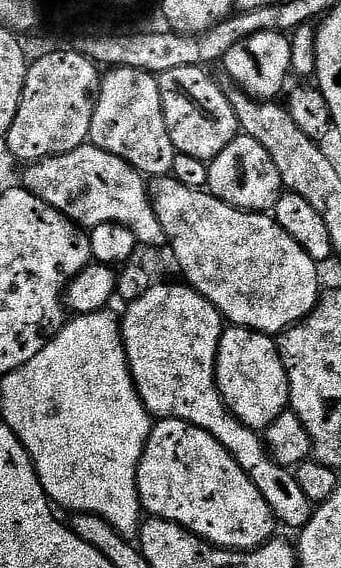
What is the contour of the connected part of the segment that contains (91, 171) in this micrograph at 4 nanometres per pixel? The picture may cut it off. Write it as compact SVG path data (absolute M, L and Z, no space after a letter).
M86 142L67 154L50 156L28 168L31 169L25 174L24 187L42 205L49 207L50 204L57 211L54 213L60 214L66 221L74 225L82 224L85 228L97 228L100 224L122 224L137 234L141 244L162 243L161 224L153 212L146 179L134 171L126 160Z

